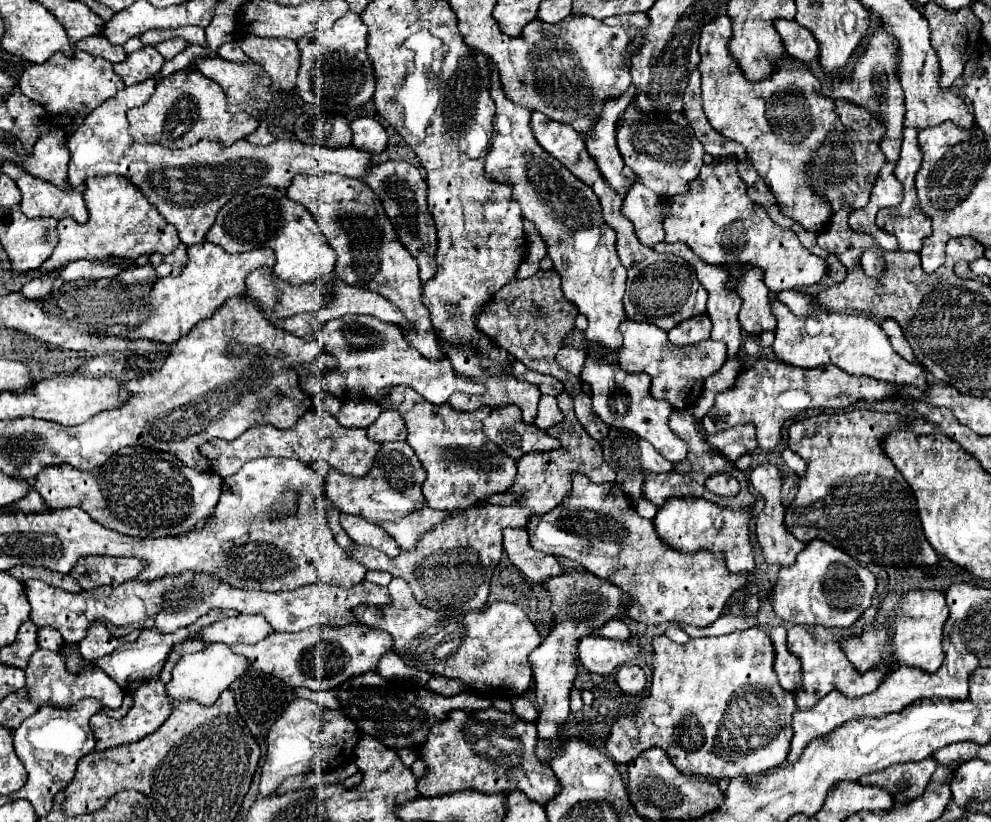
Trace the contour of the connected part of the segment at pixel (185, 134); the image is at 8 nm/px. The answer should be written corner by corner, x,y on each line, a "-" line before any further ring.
196,68
178,70
162,78
154,96
138,108
128,110
130,134
144,144
164,144
168,148
186,148
202,138
218,140
226,146
246,138
258,128
258,120
248,114
230,114
224,92
216,82
202,76

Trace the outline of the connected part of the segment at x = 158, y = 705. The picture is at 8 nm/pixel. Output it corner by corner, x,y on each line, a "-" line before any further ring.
152,678
142,688
136,690
134,706
130,708
130,712
124,720
108,720
108,716
104,716
102,712
98,712
90,718
90,728
92,728
92,734
96,738
96,748
94,750
102,752
102,750
108,750
108,748
114,748
114,746
120,746
120,744
138,742
138,740
146,738
148,734
156,732
164,724
164,720
170,716
170,712
172,712
172,706
168,702
164,684
156,678

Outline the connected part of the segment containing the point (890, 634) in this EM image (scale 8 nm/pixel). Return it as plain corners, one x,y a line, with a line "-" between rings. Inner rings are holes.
912,590
896,598
888,596
888,600
884,600
884,608
880,608
880,616
876,616
876,620
864,628
862,636
844,640
844,652
860,672
866,672
880,662
880,648
884,648
884,644
892,644
896,662
906,666
920,666
926,672
936,672
944,660
942,640
946,620
948,604
942,592

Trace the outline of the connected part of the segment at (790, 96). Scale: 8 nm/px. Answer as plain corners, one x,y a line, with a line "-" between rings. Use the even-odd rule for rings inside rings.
718,16
712,22
708,22
702,28
700,34
700,66
698,70
702,72
702,100
704,100
704,112
712,124
714,130
718,130
722,136
728,136
730,140
736,140
744,144
752,166
764,182
770,186
772,194
780,202
780,208
786,216
792,216
796,222
804,224
808,230
822,230
826,222
830,222
832,210
824,202
824,198
816,196
808,188
808,178
806,178
806,164
810,162
812,152
816,152
818,144
824,144
824,136
832,130
844,130
840,124
840,118
834,112
834,102
828,100
826,96
820,94
820,80
808,70
806,64
802,64
796,58
780,58
774,66
774,72
764,78
762,82
750,82
740,66
736,64
736,58
728,50
728,42
732,38
732,20
728,16

